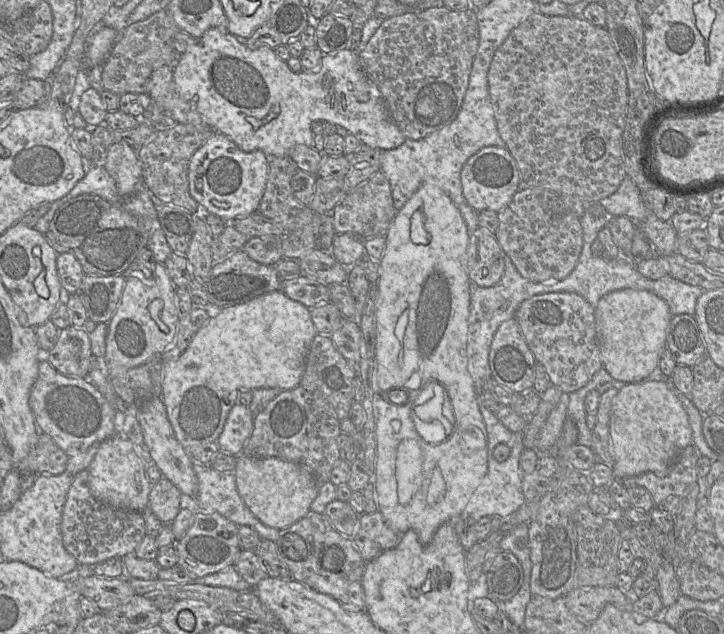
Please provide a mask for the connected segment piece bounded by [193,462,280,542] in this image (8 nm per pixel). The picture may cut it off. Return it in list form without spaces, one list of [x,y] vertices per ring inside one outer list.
[[[194,462],[193,469],[198,480],[198,491],[195,500],[198,505],[198,513],[218,513],[237,526],[249,526],[254,529],[261,539],[276,541],[279,530],[264,525],[258,520],[241,499],[237,487],[235,474],[233,472],[218,472],[210,465]]]

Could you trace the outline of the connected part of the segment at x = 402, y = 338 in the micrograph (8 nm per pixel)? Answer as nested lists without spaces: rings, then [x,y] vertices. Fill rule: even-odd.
[[[423,184],[413,196],[398,210],[393,222],[385,235],[385,247],[379,261],[379,277],[377,281],[378,296],[376,300],[376,342],[374,366],[372,372],[373,382],[373,412],[376,425],[376,459],[373,470],[373,481],[378,501],[378,510],[383,515],[386,523],[393,530],[402,535],[409,529],[416,532],[419,541],[423,545],[431,542],[439,526],[457,517],[466,506],[471,494],[479,485],[488,471],[488,444],[487,432],[482,414],[479,409],[478,398],[475,393],[475,384],[468,370],[467,339],[470,315],[470,280],[467,273],[467,250],[470,232],[456,205],[448,195],[432,184]],[[430,382],[439,382],[445,388],[445,397],[448,401],[448,409],[453,414],[453,423],[447,429],[447,438],[437,444],[431,444],[423,439],[416,431],[412,420],[414,400],[421,389]]]

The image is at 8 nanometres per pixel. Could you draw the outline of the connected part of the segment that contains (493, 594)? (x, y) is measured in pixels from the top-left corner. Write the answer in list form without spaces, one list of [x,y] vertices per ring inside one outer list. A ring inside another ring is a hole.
[[[501,550],[486,573],[488,597],[497,604],[511,599],[523,582],[523,569],[517,557]]]

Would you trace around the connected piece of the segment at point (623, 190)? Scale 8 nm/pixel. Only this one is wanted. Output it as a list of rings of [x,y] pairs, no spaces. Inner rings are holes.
[[[628,176],[615,193],[600,200],[598,204],[611,216],[626,216],[636,224],[642,223],[647,218],[647,208],[641,192]]]

